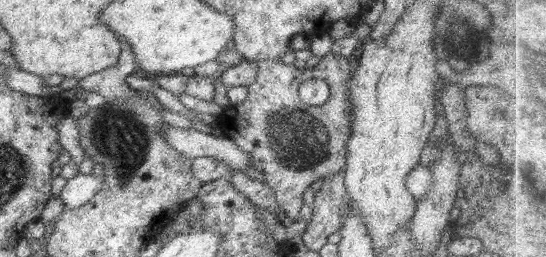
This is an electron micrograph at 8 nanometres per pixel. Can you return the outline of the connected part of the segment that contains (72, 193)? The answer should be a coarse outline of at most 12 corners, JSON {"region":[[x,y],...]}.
{"region":[[79,173],[59,195],[67,210],[92,201],[104,177]]}

